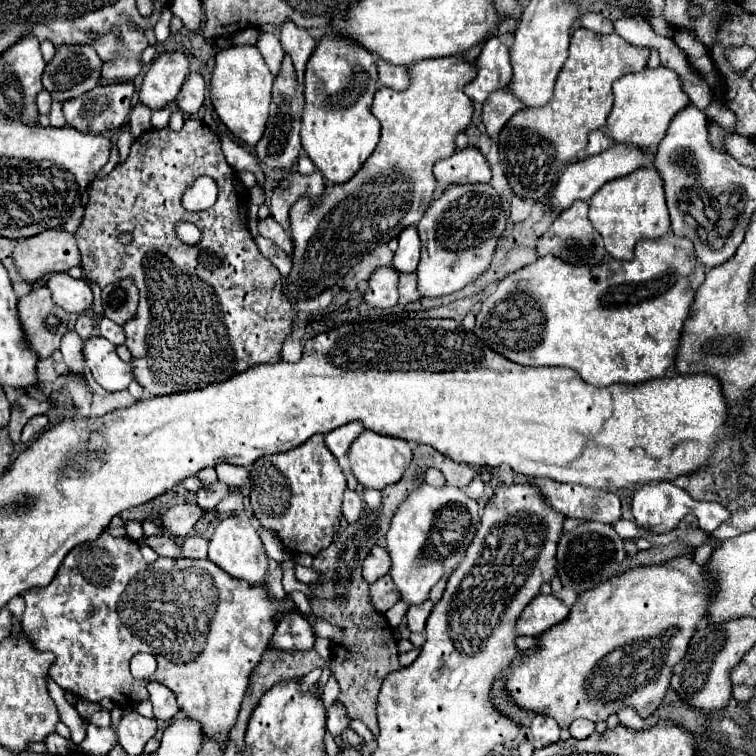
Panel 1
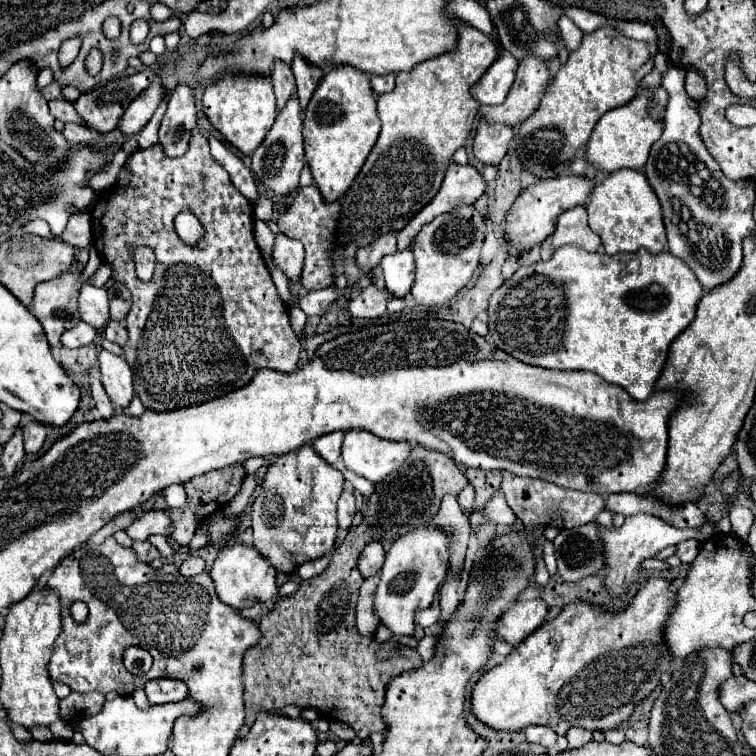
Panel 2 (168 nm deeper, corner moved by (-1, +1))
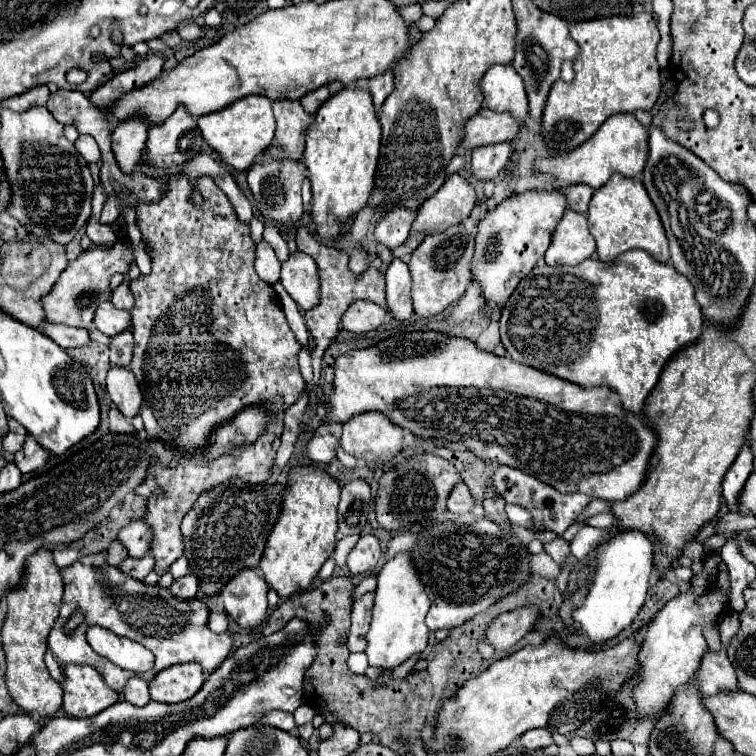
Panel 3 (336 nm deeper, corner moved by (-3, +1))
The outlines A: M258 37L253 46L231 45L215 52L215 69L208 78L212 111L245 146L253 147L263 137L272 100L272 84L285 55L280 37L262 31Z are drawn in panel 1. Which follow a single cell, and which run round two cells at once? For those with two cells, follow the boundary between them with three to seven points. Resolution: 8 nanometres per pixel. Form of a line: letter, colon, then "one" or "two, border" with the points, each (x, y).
A: two, border (253, 45), (257, 48), (273, 77)

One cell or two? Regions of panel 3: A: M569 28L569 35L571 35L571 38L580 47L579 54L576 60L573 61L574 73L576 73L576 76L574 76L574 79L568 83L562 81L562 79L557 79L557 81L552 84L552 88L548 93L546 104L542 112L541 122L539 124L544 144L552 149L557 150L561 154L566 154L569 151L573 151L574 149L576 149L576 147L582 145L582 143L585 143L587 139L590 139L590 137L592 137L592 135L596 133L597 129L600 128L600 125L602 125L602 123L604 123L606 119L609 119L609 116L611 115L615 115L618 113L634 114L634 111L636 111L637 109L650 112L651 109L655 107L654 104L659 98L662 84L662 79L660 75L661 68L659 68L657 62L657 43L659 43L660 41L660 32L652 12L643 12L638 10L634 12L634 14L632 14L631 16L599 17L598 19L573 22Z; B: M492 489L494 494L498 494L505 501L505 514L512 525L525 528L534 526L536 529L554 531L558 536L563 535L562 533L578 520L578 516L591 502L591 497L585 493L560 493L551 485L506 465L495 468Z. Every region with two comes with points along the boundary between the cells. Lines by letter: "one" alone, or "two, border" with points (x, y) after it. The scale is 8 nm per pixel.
A: one
B: two, border (505, 504), (510, 503), (521, 506), (529, 514), (533, 525)

